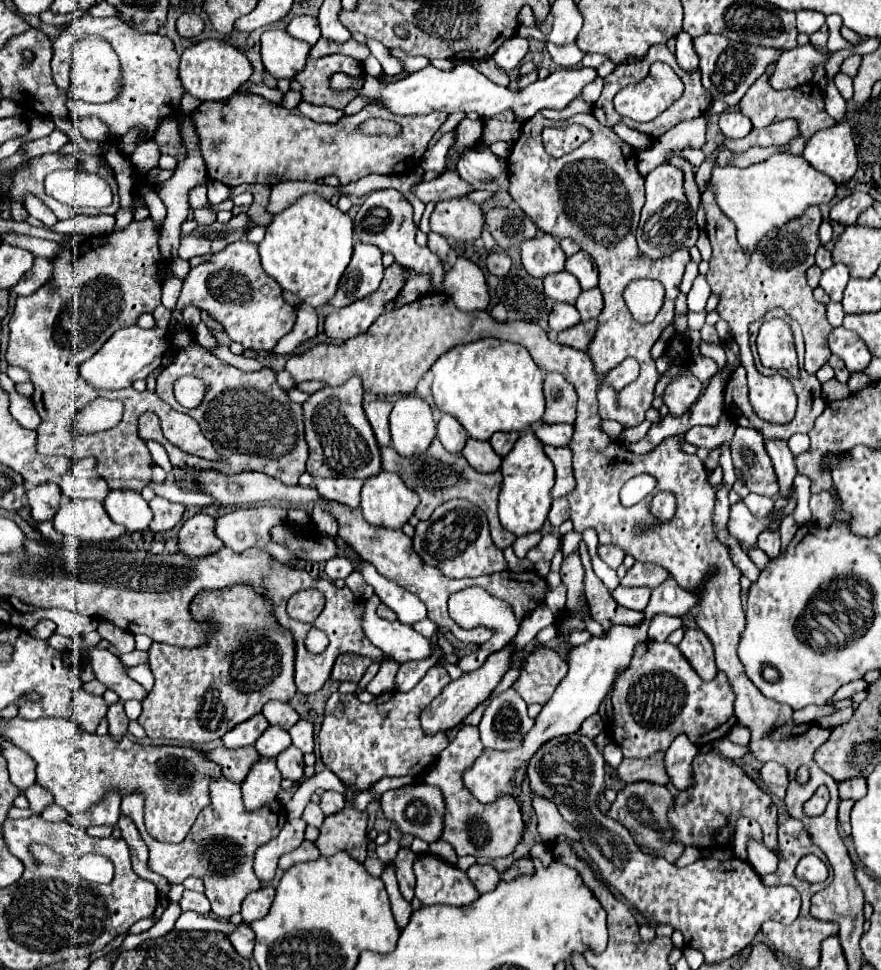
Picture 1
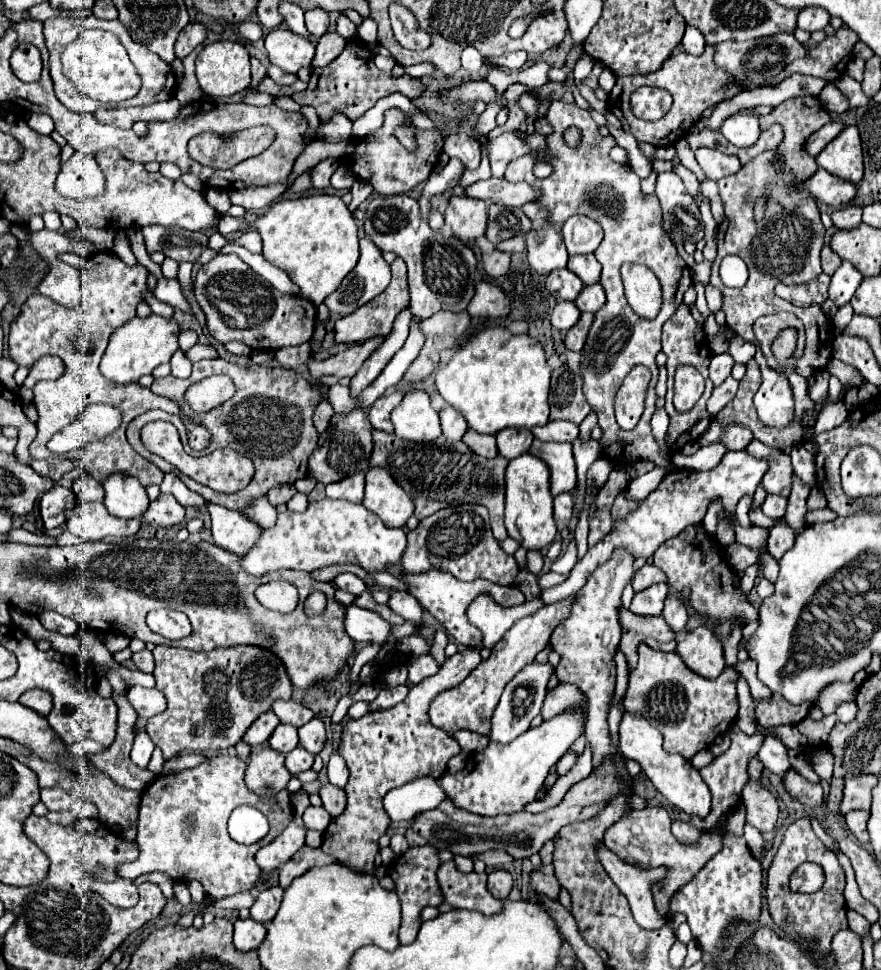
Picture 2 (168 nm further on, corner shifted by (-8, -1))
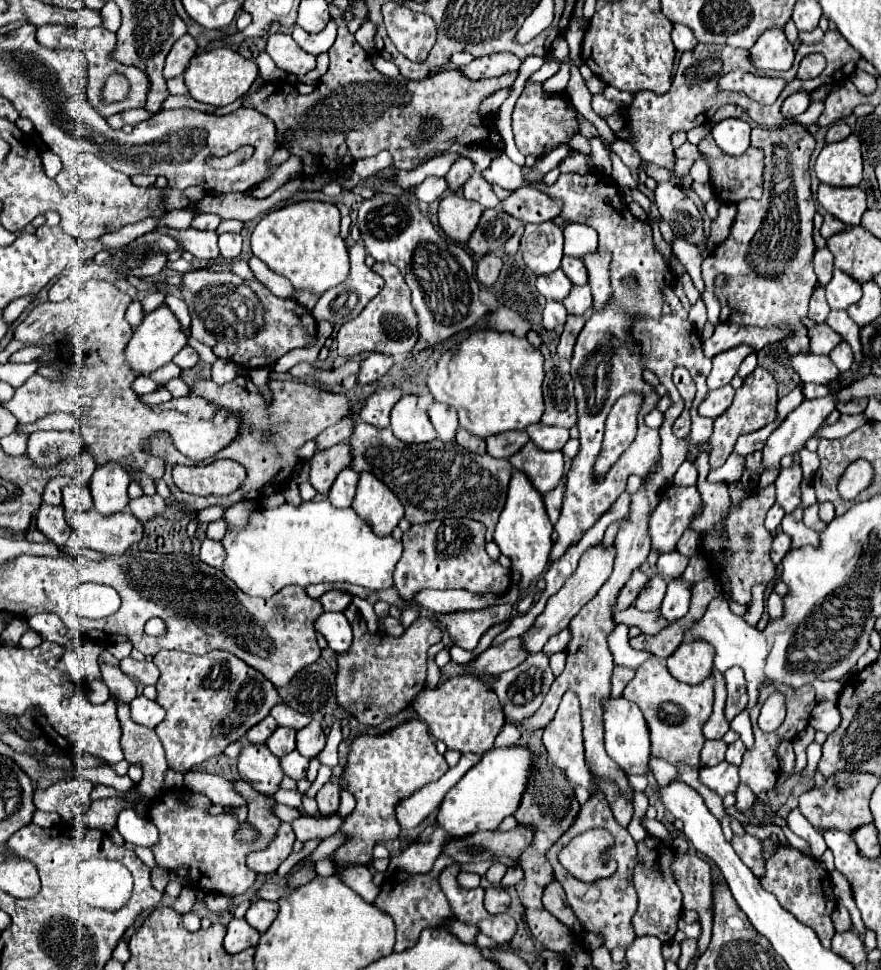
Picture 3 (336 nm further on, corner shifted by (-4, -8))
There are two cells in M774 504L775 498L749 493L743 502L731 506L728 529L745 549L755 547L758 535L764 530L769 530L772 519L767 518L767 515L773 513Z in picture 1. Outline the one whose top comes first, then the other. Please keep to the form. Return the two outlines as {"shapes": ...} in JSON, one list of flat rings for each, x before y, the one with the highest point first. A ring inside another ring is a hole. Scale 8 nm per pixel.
{"shapes":[[[749,493,743,502,755,517,764,518,773,513,775,498]],[[744,502,731,506,728,529,745,549,755,547,757,537,762,531,769,530,771,518,755,517]]]}

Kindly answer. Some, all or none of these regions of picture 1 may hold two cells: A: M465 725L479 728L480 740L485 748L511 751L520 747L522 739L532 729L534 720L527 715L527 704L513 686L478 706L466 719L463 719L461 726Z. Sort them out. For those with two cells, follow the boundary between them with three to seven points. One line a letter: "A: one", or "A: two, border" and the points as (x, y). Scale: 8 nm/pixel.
A: two, border (489, 700), (481, 715), (479, 727)

